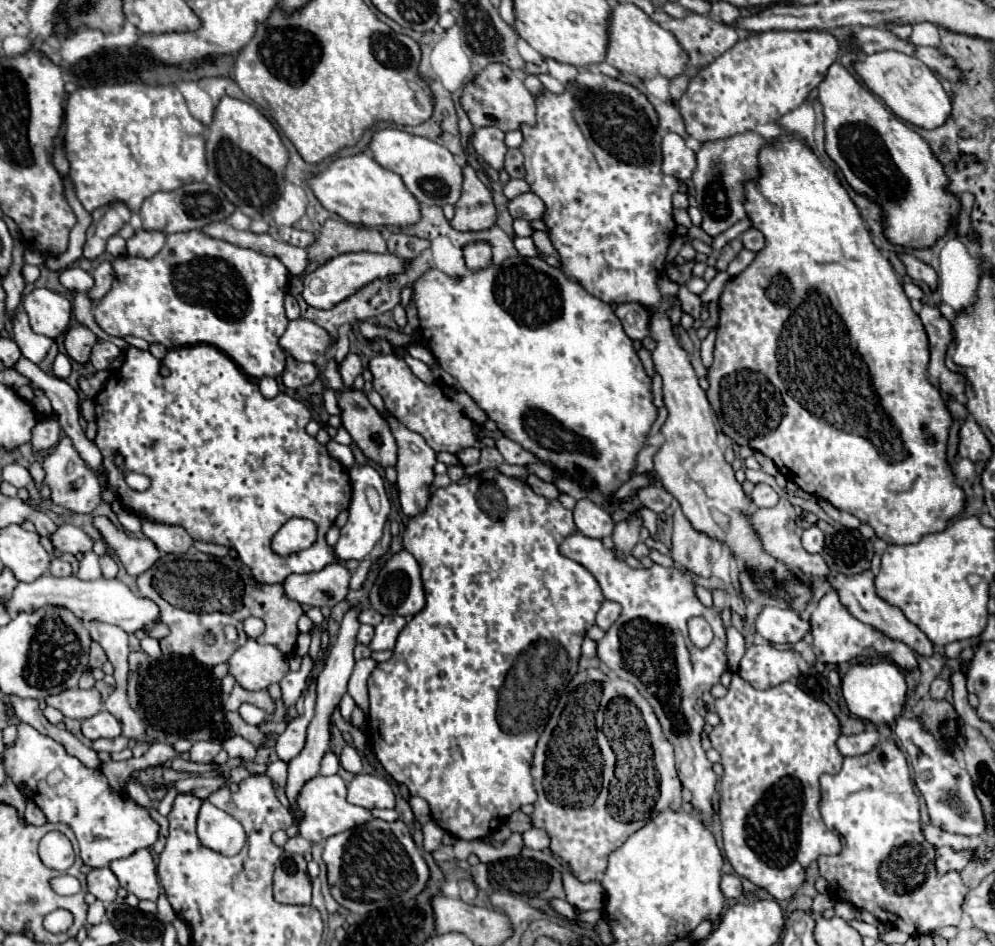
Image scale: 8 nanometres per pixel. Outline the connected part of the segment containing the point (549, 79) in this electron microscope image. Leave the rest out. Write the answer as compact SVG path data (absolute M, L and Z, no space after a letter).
M539 74L539 80L541 80L541 84L547 88L547 90L551 90L551 92L555 92L555 94L559 94L559 92L563 92L563 84L557 80L557 78L553 78L551 74Z

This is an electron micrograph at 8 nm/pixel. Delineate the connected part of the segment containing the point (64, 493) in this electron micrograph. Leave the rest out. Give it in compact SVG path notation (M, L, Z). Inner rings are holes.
M63 436L59 444L45 456L43 460L45 468L45 484L51 488L51 500L53 504L61 504L75 514L89 514L95 510L95 506L101 502L101 484L97 480L97 474L81 460L79 452L73 448L73 442L69 436Z

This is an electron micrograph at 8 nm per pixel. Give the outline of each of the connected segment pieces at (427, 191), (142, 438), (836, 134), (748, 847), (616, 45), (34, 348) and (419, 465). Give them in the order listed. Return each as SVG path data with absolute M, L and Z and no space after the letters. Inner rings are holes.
M383 128L373 134L369 142L369 152L373 154L373 160L377 164L399 174L407 190L411 190L411 194L421 204L445 206L445 204L455 204L459 200L461 182L463 182L461 166L455 162L453 154L445 146L421 136L413 136L399 128Z
M209 344L183 346L171 348L167 356L159 360L149 350L129 348L123 366L109 374L107 384L97 394L95 414L95 446L103 454L103 468L109 476L109 484L113 484L119 500L129 512L145 514L165 524L179 524L193 540L237 550L239 560L251 568L259 584L277 584L289 574L319 572L335 562L333 548L327 546L325 534L333 526L337 514L349 506L351 484L347 470L339 460L329 456L327 448L319 444L317 438L305 432L311 410L303 402L283 392L271 400L263 398L259 386L249 382L221 350ZM161 366L167 366L169 376L161 374ZM115 450L125 456L127 470L145 474L151 480L145 492L131 490L127 482L121 480L121 472L113 464ZM291 518L309 518L315 522L317 540L307 550L279 556L271 548L271 538Z
M839 62L829 66L825 80L819 84L819 102L825 114L825 150L829 158L843 170L851 188L859 194L869 196L885 210L885 236L899 246L905 248L925 248L935 244L949 228L949 218L959 212L959 198L945 190L947 176L943 172L941 162L933 156L927 142L907 128L897 116L883 106L873 92L861 86L853 74Z
M733 674L731 686L727 690L727 696L721 700L713 702L713 712L719 714L721 724L713 728L713 732L709 734L713 748L721 754L721 764L725 768L725 774L719 782L719 818L721 818L721 826L723 826L723 844L725 844L725 854L727 860L731 862L731 866L735 868L735 872L747 880L751 880L755 886L765 888L775 900L789 900L797 894L797 890L801 888L801 884L805 882L805 868L817 860L821 854L837 854L841 850L841 842L839 836L835 832L831 832L821 818L819 812L819 800L821 800L821 786L819 786L819 776L821 774L837 774L841 770L843 764L843 756L837 750L837 738L841 736L841 728L839 728L839 720L835 718L835 714L831 712L831 708L823 702L817 700L809 694L805 694L799 686L785 682L779 684L777 688L769 688L769 690L755 690L749 682L745 682L739 674Z
M619 2L613 6L611 16L609 16L609 44L607 44L607 54L605 62L615 66L619 72L629 72L635 74L643 80L653 78L657 74L675 78L685 70L687 64L687 52L679 46L675 36L661 28L657 22L653 22L639 6L631 2Z
M17 312L17 314L13 316L13 322L11 322L11 324L13 324L13 340L15 340L15 344L19 346L21 354L23 354L25 358L29 358L31 362L39 364L39 362L47 356L53 340L47 338L47 336L37 336L37 334L31 330L29 318L27 318L25 312Z
M389 416L387 418L389 420L389 424L391 424L391 432L393 432L393 436L395 436L395 440L397 440L397 446L399 446L399 458L397 458L397 474L399 474L399 478L397 478L396 486L397 490L399 490L399 500L401 500L401 510L407 514L407 516L417 516L417 514L421 514L423 510L425 510L425 506L427 506L427 500L429 500L429 486L431 486L431 482L433 482L433 466L435 466L435 452L427 446L427 442L419 436L419 434L415 434L415 432L411 432L411 430L407 430L401 422L397 422L393 416Z

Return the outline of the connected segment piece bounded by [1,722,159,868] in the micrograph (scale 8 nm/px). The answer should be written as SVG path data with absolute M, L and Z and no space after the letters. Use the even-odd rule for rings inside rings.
M17 724L17 740L5 746L1 762L13 784L25 790L25 796L43 810L47 822L63 822L75 832L81 860L91 868L105 868L111 860L127 858L141 848L151 848L159 838L159 824L149 816L147 808L129 796L115 794L101 770L85 768L61 744L29 724Z

